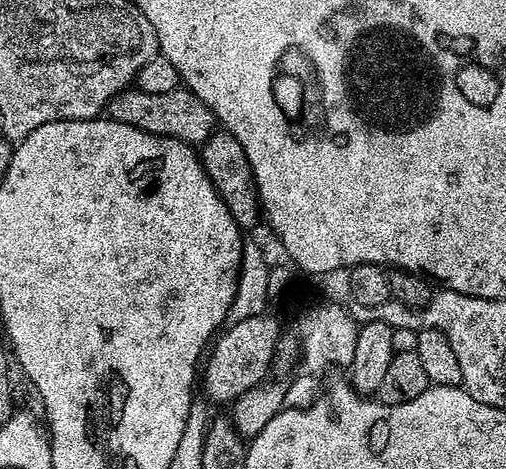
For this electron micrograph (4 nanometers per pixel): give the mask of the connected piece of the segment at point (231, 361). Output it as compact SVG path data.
M260 313L251 319L243 319L243 323L229 325L216 338L203 361L205 393L211 400L232 403L239 399L239 395L243 395L243 391L255 387L270 376L269 368L273 365L277 340L281 337L281 325L275 318L269 316Z

